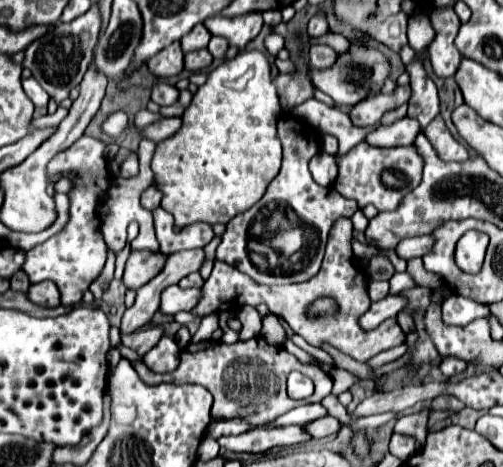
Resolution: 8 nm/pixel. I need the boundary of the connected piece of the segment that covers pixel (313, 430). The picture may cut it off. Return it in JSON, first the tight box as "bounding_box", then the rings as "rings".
{"bounding_box":[303,415,341,439],"rings":[[[325,415],[321,419],[315,419],[311,423],[307,423],[303,429],[307,429],[307,433],[311,433],[311,439],[323,439],[323,437],[329,437],[329,435],[335,435],[339,431],[341,423],[331,417],[331,415]]]}

